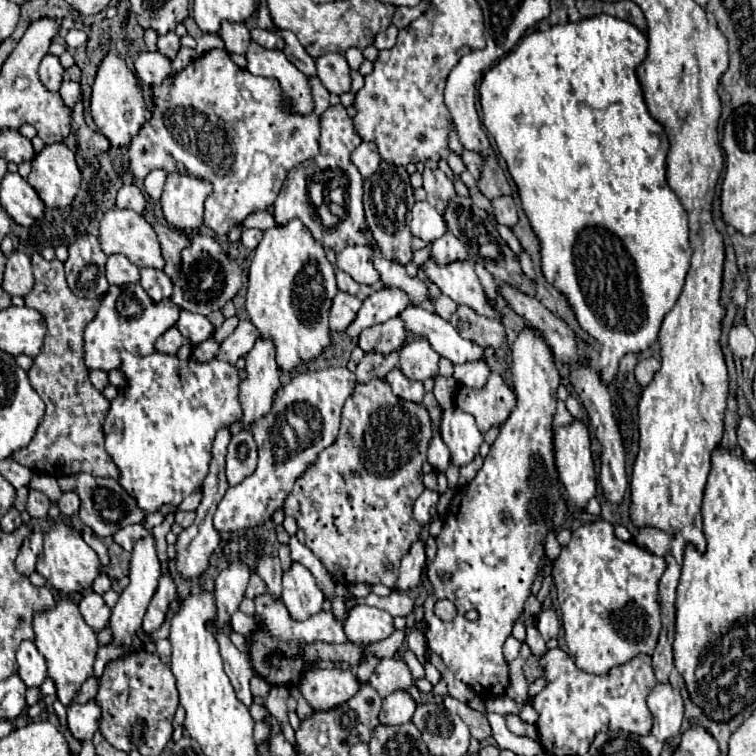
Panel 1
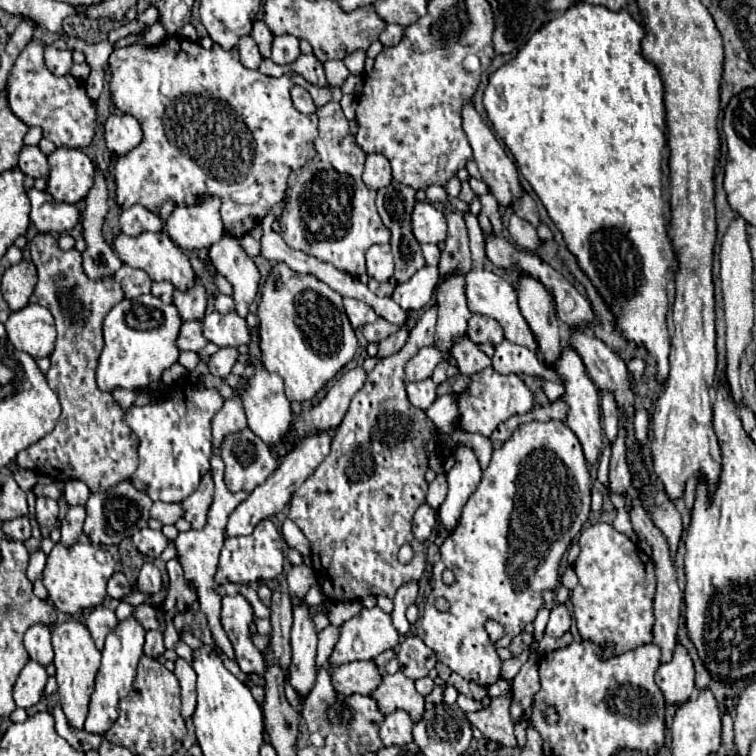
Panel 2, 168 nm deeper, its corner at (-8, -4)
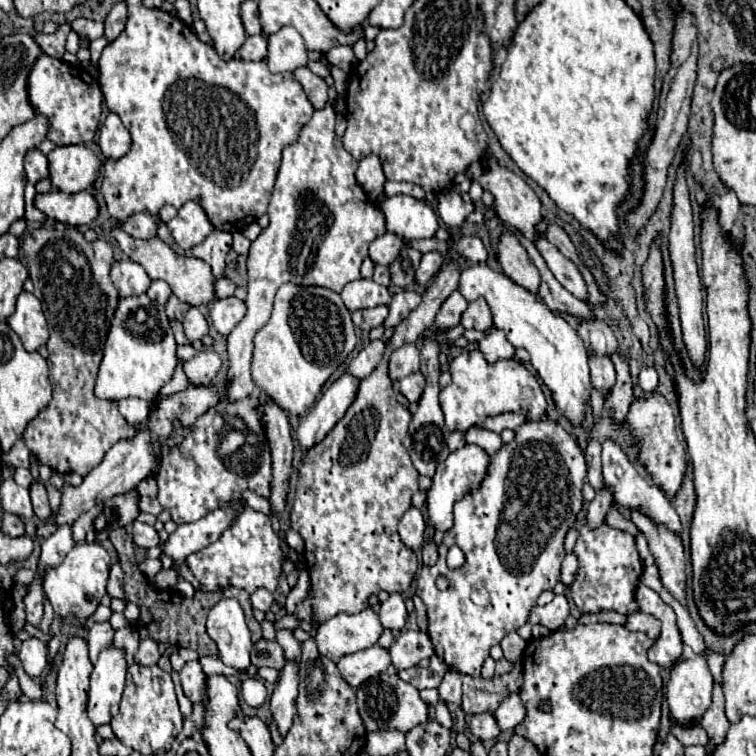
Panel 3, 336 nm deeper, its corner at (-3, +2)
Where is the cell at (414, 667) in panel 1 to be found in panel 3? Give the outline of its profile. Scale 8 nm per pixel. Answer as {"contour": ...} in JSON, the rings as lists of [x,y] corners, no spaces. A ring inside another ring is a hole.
{"contour":[[[401,631],[401,635],[389,649],[391,661],[397,671],[415,667],[421,659],[429,659],[433,653],[433,643],[423,631]]]}

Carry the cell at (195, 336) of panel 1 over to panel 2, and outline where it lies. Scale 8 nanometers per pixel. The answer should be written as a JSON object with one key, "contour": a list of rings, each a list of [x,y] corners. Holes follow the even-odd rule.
{"contour":[[[212,311],[202,319],[202,325],[204,337],[218,347],[240,347],[250,339],[250,331],[246,331],[246,319],[236,311],[230,311],[230,315]]]}

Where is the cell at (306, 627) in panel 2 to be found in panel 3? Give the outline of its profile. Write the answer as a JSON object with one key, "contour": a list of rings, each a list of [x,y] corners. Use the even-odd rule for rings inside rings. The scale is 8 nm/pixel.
{"contour":[[[291,659],[283,667],[279,683],[271,695],[271,713],[279,725],[281,735],[285,735],[289,731],[293,717],[297,713],[297,709],[295,709],[297,689],[299,689],[299,663]]]}

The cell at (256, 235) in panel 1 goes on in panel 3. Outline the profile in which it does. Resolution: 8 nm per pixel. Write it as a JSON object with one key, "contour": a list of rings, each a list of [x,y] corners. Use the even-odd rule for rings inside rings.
{"contour":[[[239,231],[233,233],[233,251],[237,255],[247,255],[249,247],[251,247],[251,241],[243,233],[239,233]]]}

